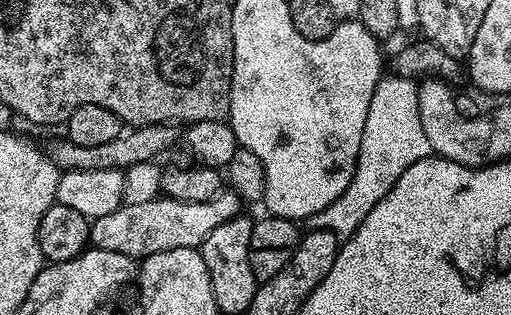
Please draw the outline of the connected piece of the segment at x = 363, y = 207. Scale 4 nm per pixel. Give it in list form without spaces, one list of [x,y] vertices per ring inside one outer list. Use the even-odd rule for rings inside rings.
[[[384,76],[380,83],[374,88],[374,96],[370,96],[370,112],[366,112],[366,128],[362,132],[362,144],[356,157],[356,171],[342,196],[334,204],[327,206],[322,212],[313,214],[310,219],[310,226],[313,230],[329,230],[334,232],[337,238],[343,240],[350,238],[352,233],[366,220],[370,208],[378,204],[394,188],[394,184],[418,160],[429,157],[432,154],[430,140],[426,140],[426,132],[422,132],[422,120],[420,119],[420,105],[418,96],[420,95],[417,83],[411,78],[398,78],[395,76]]]

